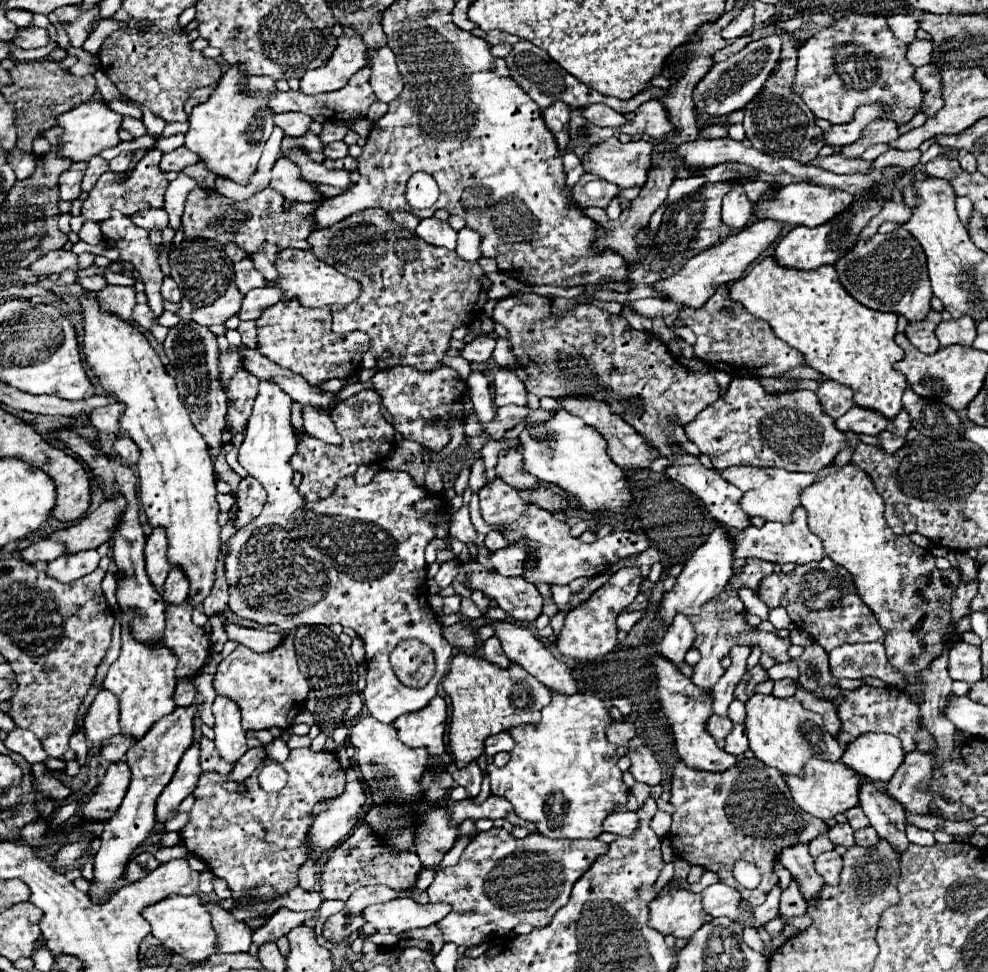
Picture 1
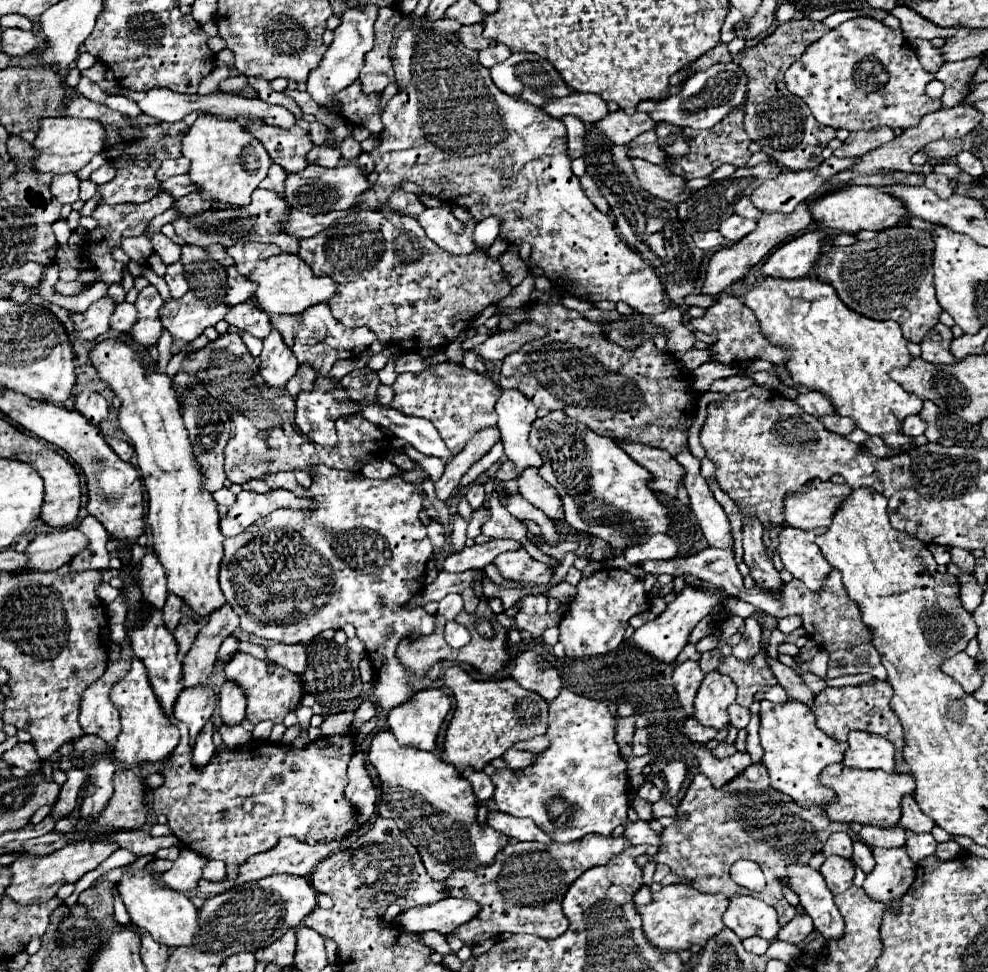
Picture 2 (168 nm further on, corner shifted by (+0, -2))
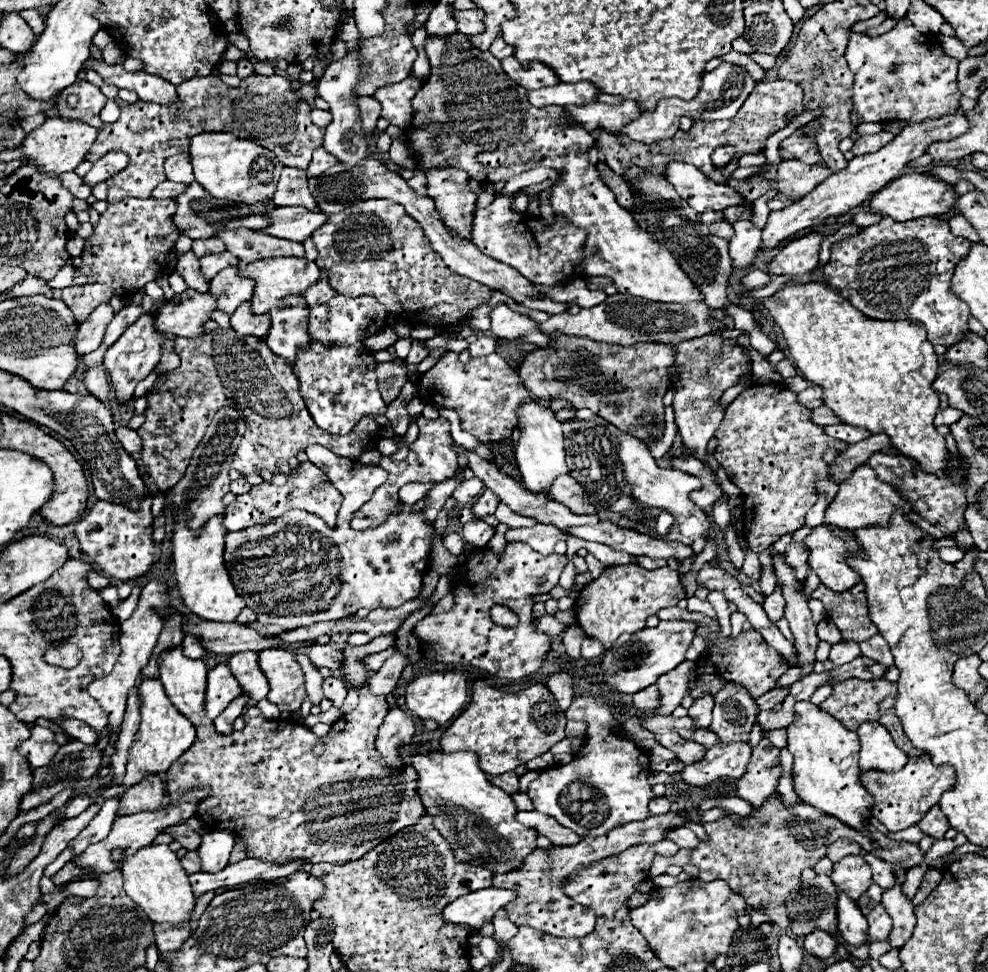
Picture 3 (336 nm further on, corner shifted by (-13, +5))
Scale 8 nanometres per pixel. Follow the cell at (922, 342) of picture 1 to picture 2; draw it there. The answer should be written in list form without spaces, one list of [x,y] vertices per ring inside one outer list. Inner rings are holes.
[[[937,324],[921,342],[921,350],[923,350],[921,358],[933,364],[955,364],[957,360],[951,356],[951,350],[949,350],[951,338],[955,338],[951,328]]]

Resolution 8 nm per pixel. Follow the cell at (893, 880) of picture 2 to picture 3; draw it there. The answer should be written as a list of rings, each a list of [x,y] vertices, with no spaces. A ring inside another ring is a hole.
[[[894,883],[894,887],[884,889],[882,893],[882,905],[888,909],[894,927],[892,927],[892,937],[890,945],[892,947],[902,947],[904,941],[912,935],[912,929],[916,925],[916,915],[914,915],[914,903],[912,899],[902,891],[902,883]]]

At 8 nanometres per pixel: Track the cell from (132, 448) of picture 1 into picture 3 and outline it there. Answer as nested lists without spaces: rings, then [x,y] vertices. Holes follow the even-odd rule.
[[[118,427],[116,429],[116,437],[120,439],[120,443],[124,445],[124,449],[130,453],[130,455],[138,455],[142,451],[142,439],[136,431],[128,429],[128,427]]]

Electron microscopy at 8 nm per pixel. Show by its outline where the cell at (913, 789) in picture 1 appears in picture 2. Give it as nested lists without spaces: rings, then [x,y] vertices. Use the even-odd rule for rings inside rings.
[[[905,796],[903,798],[903,816],[899,820],[899,826],[905,830],[911,830],[915,834],[923,834],[923,832],[931,832],[935,822],[921,812],[921,808],[915,804],[913,796]]]

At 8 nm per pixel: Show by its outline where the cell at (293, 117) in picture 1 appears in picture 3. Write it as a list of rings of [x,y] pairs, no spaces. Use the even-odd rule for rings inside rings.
[[[92,61],[92,67],[102,75],[102,79],[110,85],[116,85],[118,89],[128,89],[134,91],[142,101],[158,103],[158,105],[172,105],[178,103],[180,97],[176,93],[176,85],[170,81],[150,75],[144,71],[134,71],[128,73],[124,71],[122,63],[120,65],[108,65],[104,61]]]

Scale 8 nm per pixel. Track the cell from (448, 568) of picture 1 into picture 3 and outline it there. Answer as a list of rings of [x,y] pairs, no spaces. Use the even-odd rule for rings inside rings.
[[[536,523],[532,529],[508,529],[505,534],[506,541],[520,541],[530,545],[534,551],[542,555],[550,555],[554,551],[554,545],[560,539],[566,539],[568,535],[552,525],[542,525]]]

